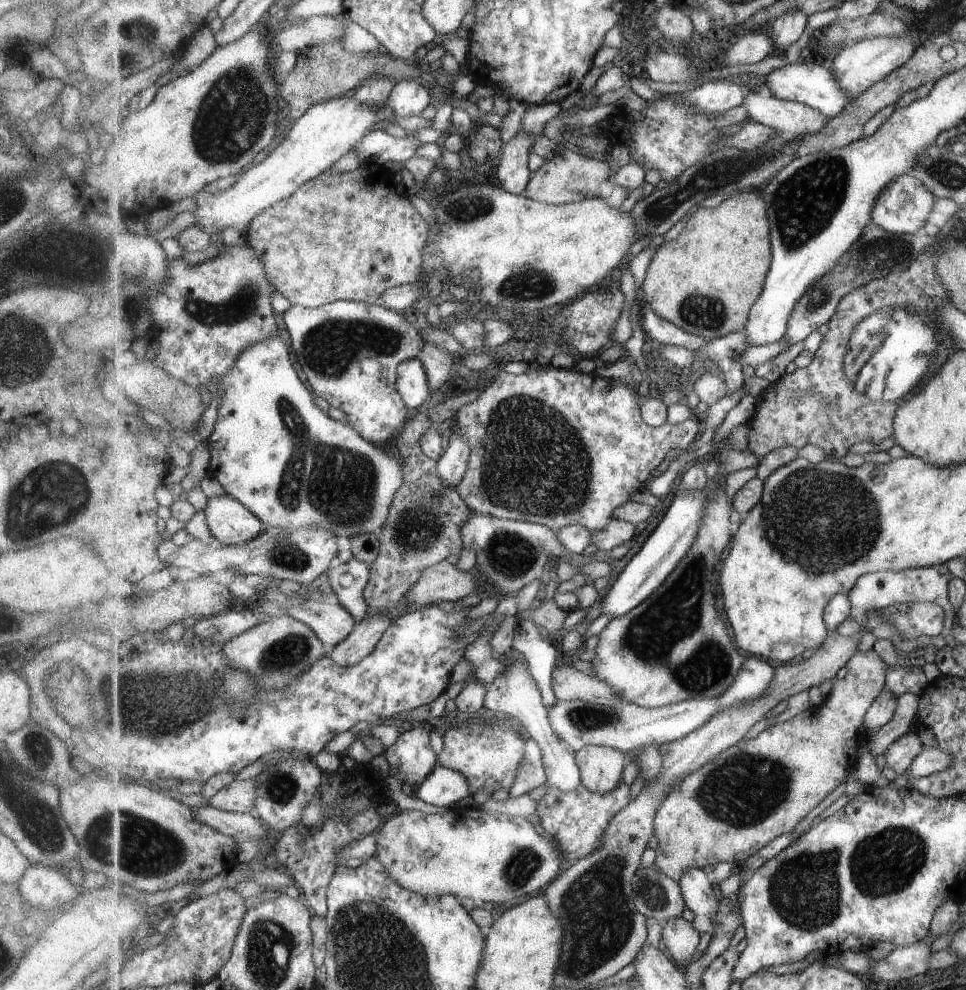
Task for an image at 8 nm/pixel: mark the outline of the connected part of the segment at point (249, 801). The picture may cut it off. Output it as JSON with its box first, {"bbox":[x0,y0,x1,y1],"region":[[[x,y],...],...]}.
{"bbox":[209,778,257,813],"region":[[[253,778],[235,779],[229,786],[225,786],[221,792],[217,792],[213,798],[210,798],[209,804],[219,810],[249,813],[252,808],[255,808],[255,800],[257,800],[255,790],[257,790],[257,786],[255,786]]]}

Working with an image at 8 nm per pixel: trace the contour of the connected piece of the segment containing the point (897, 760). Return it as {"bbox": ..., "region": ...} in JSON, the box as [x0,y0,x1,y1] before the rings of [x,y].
{"bbox":[883,732,923,775],"region":[[[917,732],[904,734],[899,740],[895,740],[885,750],[883,760],[884,766],[889,766],[895,773],[906,775],[917,756],[923,752],[923,742]]]}

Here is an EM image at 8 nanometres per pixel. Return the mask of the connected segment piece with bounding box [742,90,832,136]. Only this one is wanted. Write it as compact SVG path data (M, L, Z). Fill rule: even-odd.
M764 91L747 92L742 105L747 108L751 121L798 136L821 132L832 121L817 108L795 101L781 100Z

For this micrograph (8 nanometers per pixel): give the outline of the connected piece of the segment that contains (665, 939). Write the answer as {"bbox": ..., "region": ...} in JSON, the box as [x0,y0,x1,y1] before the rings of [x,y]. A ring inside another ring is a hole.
{"bbox":[661,914,699,969],"region":[[[684,914],[662,923],[661,945],[674,962],[685,969],[695,960],[695,954],[699,951],[699,935],[691,916]]]}

